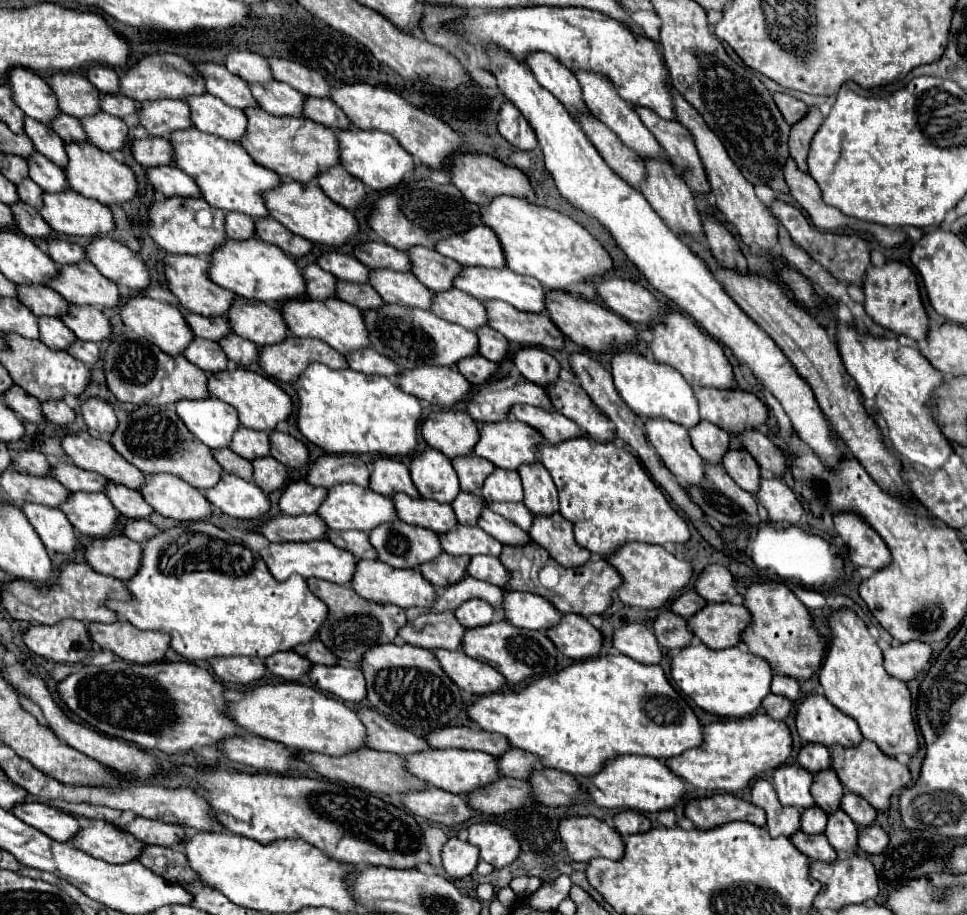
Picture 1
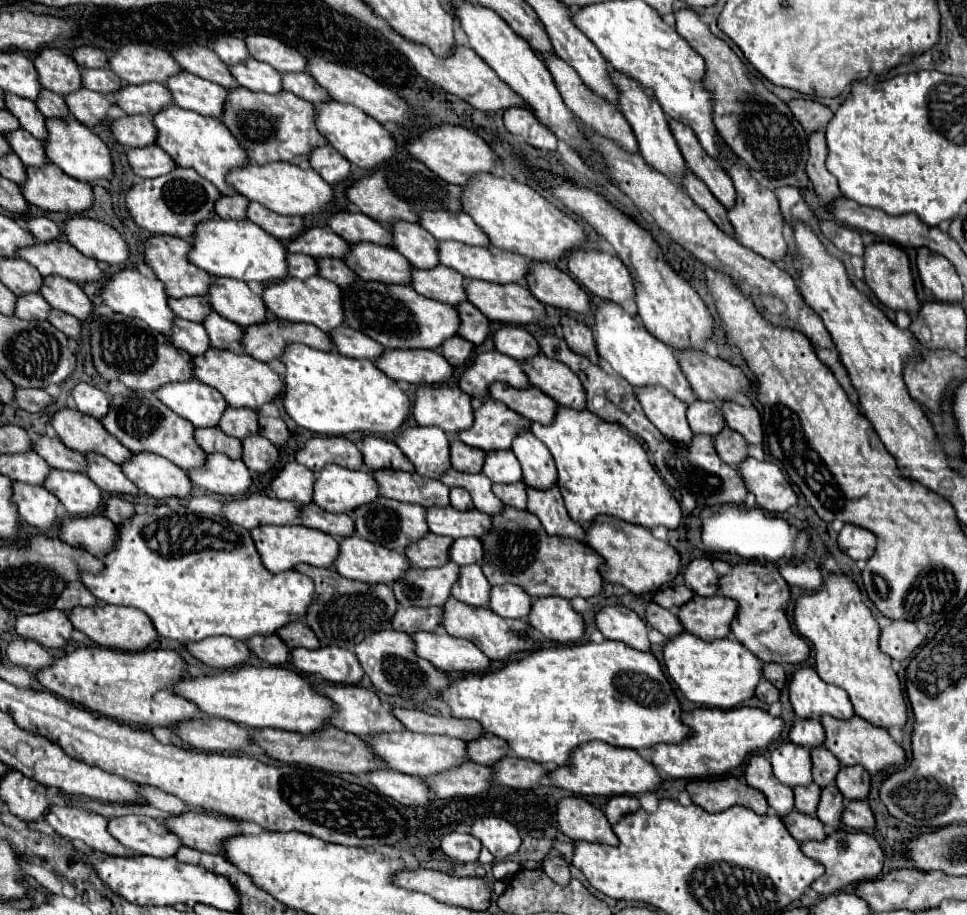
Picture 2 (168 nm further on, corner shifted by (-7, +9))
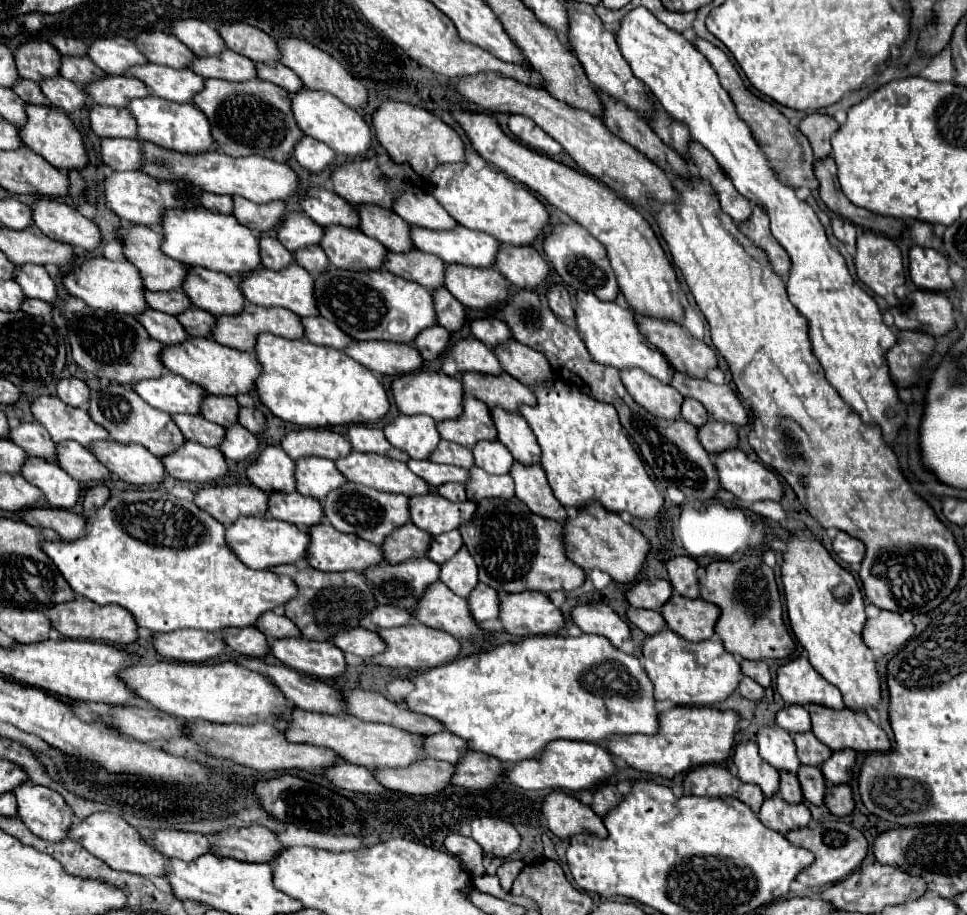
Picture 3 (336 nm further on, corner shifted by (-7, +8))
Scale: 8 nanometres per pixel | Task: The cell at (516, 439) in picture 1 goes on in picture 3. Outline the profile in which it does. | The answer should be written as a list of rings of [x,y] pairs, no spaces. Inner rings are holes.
[[[477,398],[463,400],[463,416],[437,424],[443,440],[473,448],[481,440],[497,440],[497,428],[491,420],[491,410]]]

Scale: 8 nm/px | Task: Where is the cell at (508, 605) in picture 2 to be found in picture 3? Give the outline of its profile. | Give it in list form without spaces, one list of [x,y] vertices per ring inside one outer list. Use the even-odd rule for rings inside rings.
[[[479,584],[471,596],[467,598],[471,614],[477,622],[485,622],[485,620],[493,620],[499,618],[499,606],[501,606],[501,594],[497,590],[493,590],[491,586]]]

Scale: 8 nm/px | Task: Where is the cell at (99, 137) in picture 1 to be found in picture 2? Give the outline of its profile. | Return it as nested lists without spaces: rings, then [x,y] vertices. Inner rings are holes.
[[[85,87],[81,91],[65,95],[65,103],[67,103],[71,115],[87,127],[93,127],[93,125],[105,121],[107,109],[111,107],[111,101],[105,95],[89,91]]]

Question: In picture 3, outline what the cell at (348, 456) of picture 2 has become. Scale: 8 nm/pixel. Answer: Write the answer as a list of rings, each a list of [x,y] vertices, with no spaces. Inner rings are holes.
[[[293,430],[283,438],[281,448],[289,454],[291,460],[305,456],[337,460],[345,458],[353,450],[351,442],[333,430]]]

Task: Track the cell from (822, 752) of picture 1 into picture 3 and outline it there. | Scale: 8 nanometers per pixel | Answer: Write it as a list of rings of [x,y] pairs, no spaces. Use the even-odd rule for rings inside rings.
[[[785,706],[777,714],[777,726],[785,728],[791,734],[811,732],[811,716],[803,706]]]

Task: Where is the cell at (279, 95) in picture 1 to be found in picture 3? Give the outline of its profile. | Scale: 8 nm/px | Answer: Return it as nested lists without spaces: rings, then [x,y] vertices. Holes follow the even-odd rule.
[[[223,50],[217,56],[197,58],[191,64],[191,70],[203,78],[221,78],[227,82],[247,82],[259,78],[253,60],[233,50]]]

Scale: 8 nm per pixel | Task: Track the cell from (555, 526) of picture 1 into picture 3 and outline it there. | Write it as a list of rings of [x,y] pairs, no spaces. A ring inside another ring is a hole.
[[[519,462],[513,464],[511,476],[515,480],[515,494],[521,502],[529,506],[531,512],[537,512],[543,518],[565,524],[567,510],[557,502],[553,490],[545,478],[545,470],[541,466],[523,466]]]

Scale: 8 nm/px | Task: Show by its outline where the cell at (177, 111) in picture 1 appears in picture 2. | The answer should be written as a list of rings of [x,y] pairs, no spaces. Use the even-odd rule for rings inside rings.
[[[141,83],[141,85],[123,85],[119,91],[113,93],[117,105],[127,113],[127,115],[137,115],[137,113],[157,113],[163,107],[171,105],[169,89],[161,83]]]

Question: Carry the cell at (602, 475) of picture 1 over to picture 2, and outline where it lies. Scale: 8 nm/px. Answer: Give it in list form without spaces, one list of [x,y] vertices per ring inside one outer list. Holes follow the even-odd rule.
[[[559,405],[553,421],[549,425],[533,423],[531,433],[551,451],[565,507],[581,525],[587,527],[601,513],[643,527],[663,525],[675,529],[681,523],[681,509],[651,467],[641,441],[627,435],[619,423],[603,421],[587,409],[577,411]]]

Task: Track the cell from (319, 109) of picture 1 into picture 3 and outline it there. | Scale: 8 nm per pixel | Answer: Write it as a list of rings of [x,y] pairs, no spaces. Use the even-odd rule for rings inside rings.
[[[277,62],[277,64],[257,64],[257,74],[259,74],[261,80],[269,80],[269,82],[285,88],[291,94],[297,94],[297,90],[303,88],[301,78],[297,78],[297,74],[293,74],[293,70],[289,70],[281,62]]]

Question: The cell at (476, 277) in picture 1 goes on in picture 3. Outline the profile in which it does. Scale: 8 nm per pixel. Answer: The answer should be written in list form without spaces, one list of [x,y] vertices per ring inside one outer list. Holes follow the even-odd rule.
[[[411,226],[411,238],[417,250],[439,256],[445,264],[461,264],[461,266],[473,266],[473,268],[495,268],[497,254],[501,250],[501,242],[497,242],[493,236],[477,230],[469,230],[465,226],[457,226],[455,230],[427,230],[421,226]]]

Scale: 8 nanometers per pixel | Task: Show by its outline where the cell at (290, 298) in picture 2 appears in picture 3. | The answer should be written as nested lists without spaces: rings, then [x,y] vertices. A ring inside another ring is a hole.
[[[293,264],[293,266],[285,268],[285,270],[279,270],[279,272],[259,268],[259,270],[245,276],[245,280],[241,282],[241,292],[247,298],[247,302],[257,304],[257,306],[287,308],[287,310],[295,312],[301,318],[319,316],[317,314],[317,298],[313,294],[313,276],[309,272],[305,272],[301,266],[297,266],[297,264]]]

